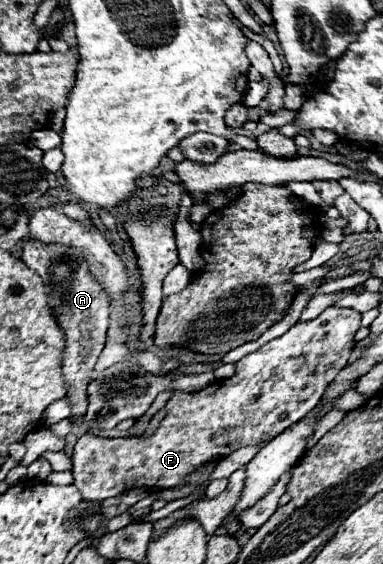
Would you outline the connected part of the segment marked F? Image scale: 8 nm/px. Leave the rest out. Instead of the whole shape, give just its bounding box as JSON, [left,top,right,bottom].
[73,306,361,500]

